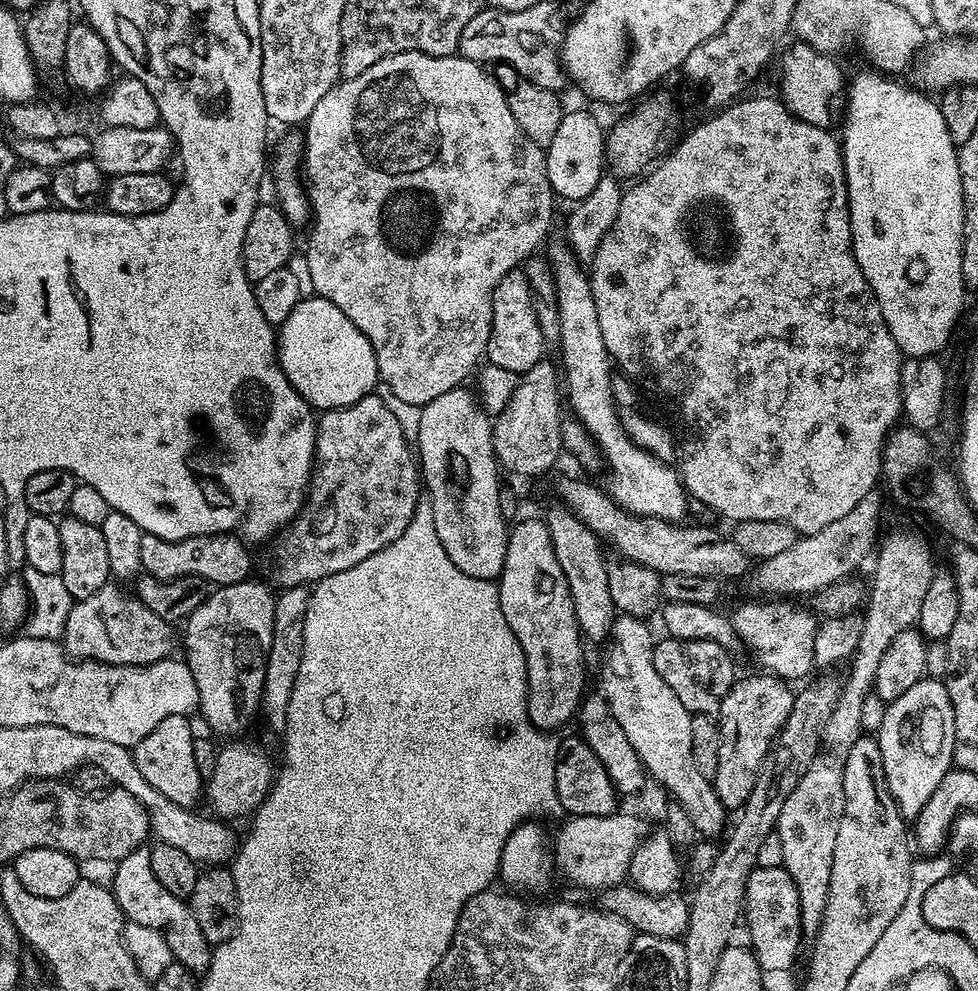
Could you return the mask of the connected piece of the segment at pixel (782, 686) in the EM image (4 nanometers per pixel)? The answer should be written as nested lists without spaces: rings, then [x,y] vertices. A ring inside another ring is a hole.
[[[760,675],[764,676],[737,679],[720,701],[720,745],[714,787],[716,797],[728,810],[738,810],[744,805],[746,798],[750,798],[750,790],[754,790],[764,755],[770,750],[772,739],[780,732],[780,727],[784,725],[792,709],[793,689],[788,689],[791,687],[779,676]]]

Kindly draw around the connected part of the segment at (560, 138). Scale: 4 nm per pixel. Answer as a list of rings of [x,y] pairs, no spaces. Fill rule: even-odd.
[[[565,111],[562,122],[554,133],[554,142],[546,145],[546,170],[550,186],[557,197],[569,202],[586,198],[595,188],[606,168],[604,155],[605,129],[588,112]]]

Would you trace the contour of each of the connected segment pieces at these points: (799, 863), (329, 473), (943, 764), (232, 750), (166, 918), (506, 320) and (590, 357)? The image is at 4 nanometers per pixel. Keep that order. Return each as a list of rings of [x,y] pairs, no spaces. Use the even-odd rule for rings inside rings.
[[[892,532],[888,537],[881,539],[878,544],[877,569],[870,578],[872,589],[866,592],[866,607],[862,612],[860,625],[860,637],[858,646],[850,657],[852,669],[842,680],[840,697],[830,710],[830,718],[826,718],[826,726],[822,726],[820,735],[820,748],[814,754],[812,764],[802,774],[798,786],[786,798],[786,802],[778,809],[778,822],[776,833],[782,838],[782,867],[788,871],[790,878],[794,878],[794,886],[798,886],[798,902],[800,903],[800,931],[805,937],[815,937],[822,922],[822,914],[826,908],[828,887],[830,886],[830,866],[834,862],[834,838],[838,836],[838,822],[842,818],[844,809],[844,791],[842,790],[842,774],[846,770],[846,754],[850,754],[850,746],[862,735],[862,706],[869,699],[870,691],[876,683],[878,674],[878,662],[882,660],[882,654],[886,652],[886,646],[894,640],[900,632],[913,627],[920,619],[922,610],[922,598],[926,598],[926,589],[930,586],[934,575],[932,568],[932,554],[928,550],[928,544],[916,532]]]
[[[379,395],[364,396],[358,402],[354,402],[345,408],[329,408],[321,416],[324,417],[319,417],[316,420],[316,455],[312,478],[308,481],[306,499],[292,523],[279,533],[278,539],[275,541],[275,544],[277,543],[276,580],[280,583],[280,586],[315,585],[316,581],[326,578],[330,574],[338,574],[342,570],[348,570],[350,566],[356,566],[358,562],[362,562],[362,558],[366,558],[370,554],[385,548],[386,545],[392,544],[394,538],[398,538],[404,532],[416,505],[422,498],[422,473],[418,467],[417,457],[414,455],[413,445],[402,434],[402,426],[398,426],[398,418],[394,418],[394,414],[390,414],[390,410]]]
[[[884,713],[876,739],[882,753],[883,774],[887,788],[896,804],[899,800],[908,800],[908,806],[922,808],[952,767],[953,748],[944,748],[944,716],[887,716]]]
[[[246,736],[231,739],[219,747],[214,770],[207,777],[204,798],[208,800],[211,813],[223,820],[235,820],[240,816],[253,815],[264,801],[274,779],[274,767],[267,752]]]
[[[147,847],[134,849],[114,864],[110,887],[125,921],[133,920],[138,922],[138,926],[150,926],[150,930],[158,930],[166,938],[166,946],[170,946],[175,963],[188,968],[193,974],[207,972],[212,960],[212,948],[202,934],[202,926],[198,926],[198,918],[194,918],[187,903],[181,897],[170,894],[170,890],[166,890],[162,882],[154,878]]]
[[[510,271],[498,282],[492,295],[492,325],[486,353],[487,363],[502,370],[523,374],[544,355],[542,333],[534,314],[531,286],[523,271]]]
[[[567,243],[550,244],[547,245],[549,248],[546,259],[551,264],[554,286],[557,288],[558,318],[561,320],[558,356],[559,359],[564,359],[562,380],[565,385],[568,383],[566,400],[567,403],[568,400],[572,403],[571,415],[590,433],[599,448],[603,463],[608,463],[606,491],[619,508],[632,512],[635,516],[683,521],[684,511],[690,505],[690,500],[679,471],[671,463],[658,459],[633,442],[620,422],[620,412],[612,394],[614,372],[608,351],[602,342],[602,330],[598,326],[598,310],[594,310],[589,273]]]

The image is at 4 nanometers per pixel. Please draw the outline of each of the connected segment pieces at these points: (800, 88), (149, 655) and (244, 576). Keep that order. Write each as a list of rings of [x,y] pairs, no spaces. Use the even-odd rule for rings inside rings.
[[[803,42],[792,45],[780,56],[780,93],[779,99],[792,112],[796,119],[810,122],[810,126],[828,128],[832,120],[832,103],[836,95],[841,95],[844,81],[840,68],[827,52],[819,52]],[[841,86],[841,88],[840,88]]]
[[[109,582],[98,594],[73,603],[62,637],[62,647],[69,656],[77,660],[99,660],[101,664],[153,664],[171,653],[168,651],[172,648],[173,625],[120,588],[123,587]]]
[[[217,532],[212,536],[191,536],[185,540],[163,540],[157,536],[147,534],[142,538],[142,554],[140,555],[141,569],[147,575],[158,578],[159,580],[178,580],[182,576],[197,576],[202,578],[209,585],[223,586],[225,584],[237,584],[249,579],[252,568],[252,560],[248,557],[249,549],[245,541],[239,535],[227,532]]]

